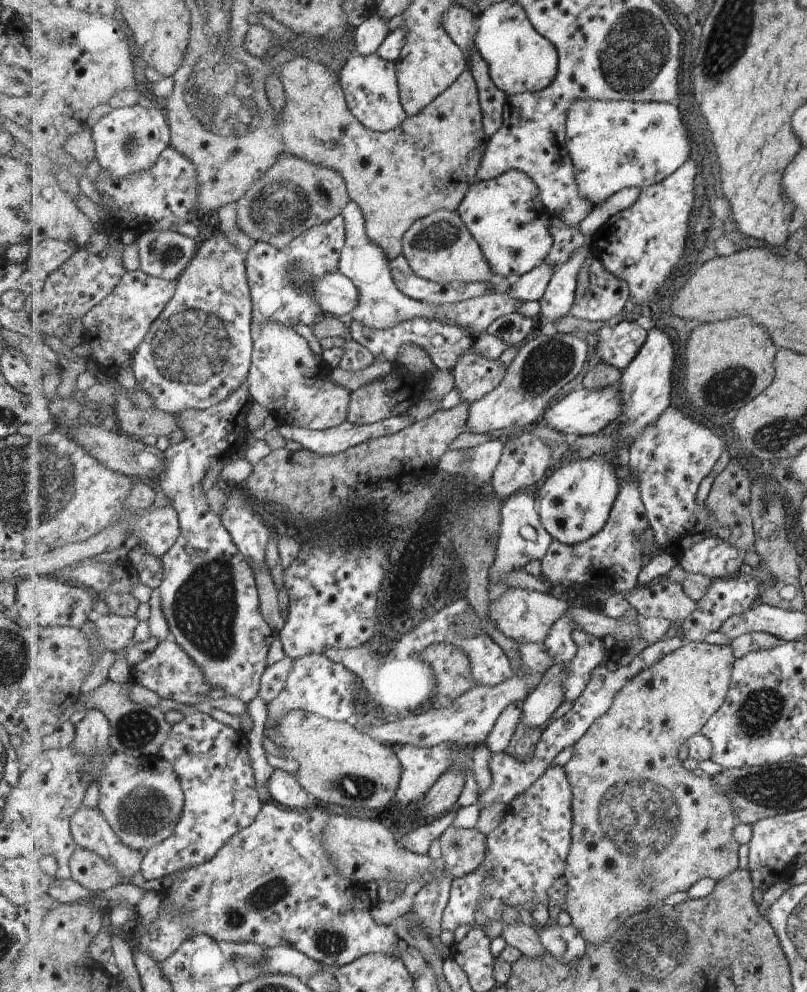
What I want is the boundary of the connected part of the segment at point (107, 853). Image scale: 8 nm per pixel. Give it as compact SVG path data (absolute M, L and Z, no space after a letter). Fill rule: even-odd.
M81 805L81 808L71 817L71 828L73 840L79 847L96 852L101 858L107 860L107 864L111 864L116 870L119 870L120 884L130 883L131 876L137 875L137 872L141 870L146 852L132 849L128 845L123 844L119 836L113 832L113 828L111 828L99 807L90 808Z

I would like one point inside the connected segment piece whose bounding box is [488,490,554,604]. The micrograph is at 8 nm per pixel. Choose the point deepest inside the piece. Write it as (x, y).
(523, 538)

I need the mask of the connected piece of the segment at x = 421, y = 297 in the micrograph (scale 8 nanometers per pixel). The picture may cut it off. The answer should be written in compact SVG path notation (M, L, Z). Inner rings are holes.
M403 255L390 261L390 267L395 284L403 291L405 296L409 296L409 298L418 301L438 305L458 303L466 300L473 300L473 298L481 298L482 296L491 293L493 282L497 282L497 279L494 279L494 281L490 282L437 284L437 282L431 282L431 280L425 280L425 278L417 276L417 273L413 272L412 265L409 264L409 261Z

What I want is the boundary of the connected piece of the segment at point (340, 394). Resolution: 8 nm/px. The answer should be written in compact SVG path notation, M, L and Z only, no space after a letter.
M269 322L259 328L254 339L251 371L247 378L252 398L260 405L275 410L283 404L289 426L324 431L348 421L352 392L329 377L331 369L321 356L313 354L309 340L286 324Z

